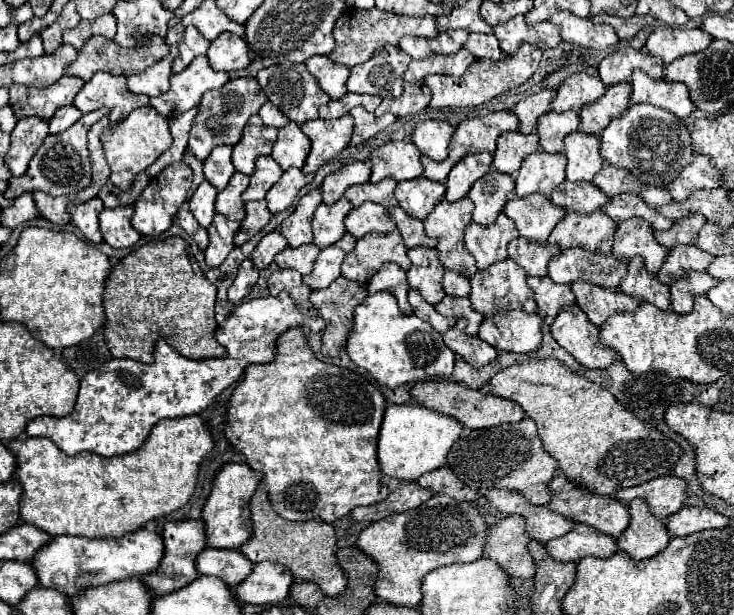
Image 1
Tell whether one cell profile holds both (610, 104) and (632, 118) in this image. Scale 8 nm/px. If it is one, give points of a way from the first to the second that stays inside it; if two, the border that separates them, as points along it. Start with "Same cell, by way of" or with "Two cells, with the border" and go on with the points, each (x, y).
Two cells, with the border (600, 135), (601, 131), (611, 122), (611, 119), (621, 116), (630, 104)

